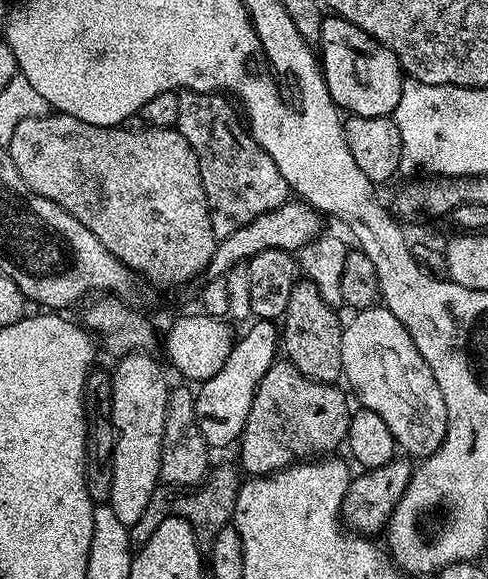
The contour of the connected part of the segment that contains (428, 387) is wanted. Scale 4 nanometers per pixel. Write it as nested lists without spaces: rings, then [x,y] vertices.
[[[383,306],[355,312],[351,317],[342,333],[343,378],[352,386],[351,394],[356,394],[367,410],[378,413],[378,417],[386,421],[386,429],[396,438],[401,452],[412,457],[433,455],[444,444],[448,418],[442,389],[438,389],[430,365],[426,365],[422,353],[418,353],[410,333],[402,329],[384,331]]]

